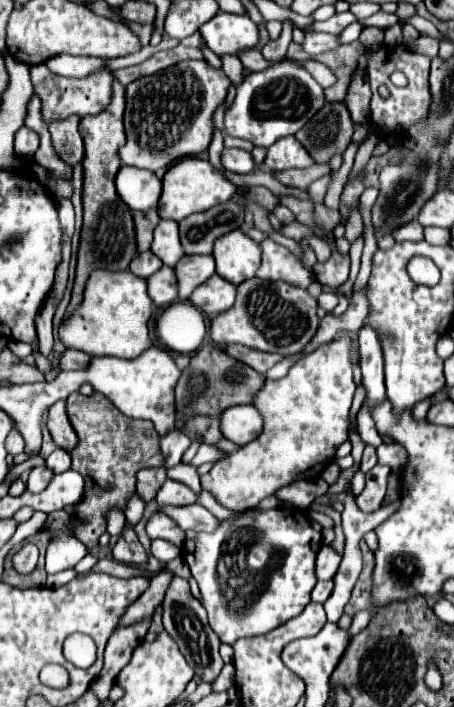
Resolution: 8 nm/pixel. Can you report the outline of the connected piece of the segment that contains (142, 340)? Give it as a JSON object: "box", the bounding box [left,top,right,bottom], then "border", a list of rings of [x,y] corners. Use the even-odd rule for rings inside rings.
{"box":[59,269,153,359],"border":[[[97,269],[85,287],[85,297],[79,309],[71,315],[71,319],[63,321],[59,329],[59,337],[67,349],[79,349],[89,355],[111,355],[111,357],[121,357],[121,359],[135,359],[139,357],[145,349],[151,347],[151,337],[149,337],[149,319],[153,315],[153,301],[147,295],[147,283],[143,277],[135,277],[131,271],[101,271]]]}

